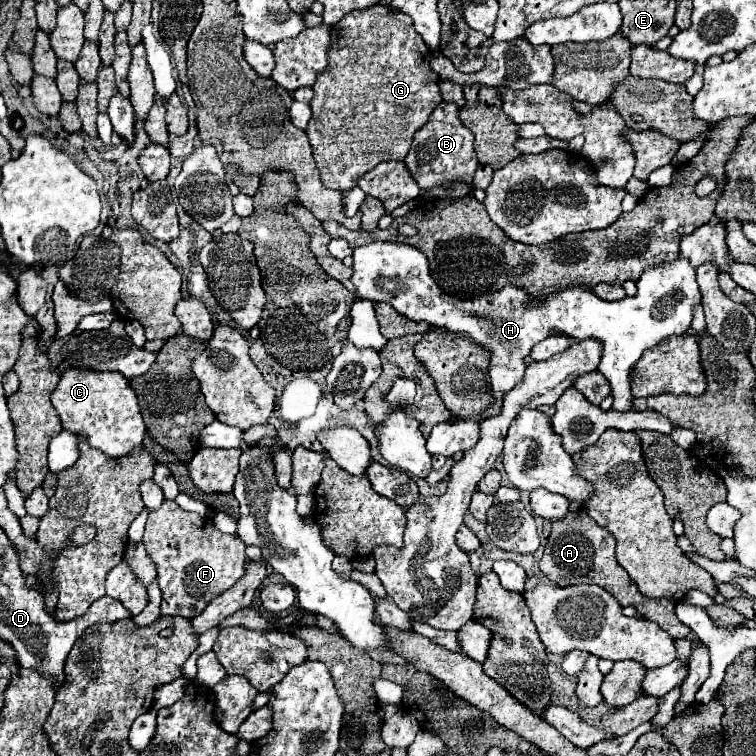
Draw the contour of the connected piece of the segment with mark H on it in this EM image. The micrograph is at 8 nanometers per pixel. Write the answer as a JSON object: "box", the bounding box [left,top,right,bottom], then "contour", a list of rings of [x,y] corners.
{"box":[353,242,701,456],"contour":[[[371,242],[353,250],[353,284],[359,290],[359,298],[371,302],[387,302],[399,314],[411,320],[423,320],[435,328],[447,328],[471,338],[477,346],[491,354],[491,390],[493,402],[483,414],[475,414],[469,420],[447,420],[433,426],[427,438],[427,452],[453,456],[467,452],[479,440],[479,426],[485,418],[493,418],[501,412],[505,394],[523,378],[525,358],[531,348],[549,338],[551,334],[569,336],[575,340],[599,340],[603,346],[599,372],[611,386],[615,412],[629,412],[633,408],[633,396],[629,390],[629,368],[641,358],[647,348],[657,346],[661,340],[677,334],[683,336],[691,328],[693,306],[701,302],[701,292],[695,278],[695,268],[677,258],[671,264],[647,268],[637,282],[637,296],[607,302],[583,288],[567,288],[545,298],[529,296],[521,286],[509,284],[493,294],[479,298],[455,298],[445,294],[429,272],[429,262],[423,252],[409,244]]]}

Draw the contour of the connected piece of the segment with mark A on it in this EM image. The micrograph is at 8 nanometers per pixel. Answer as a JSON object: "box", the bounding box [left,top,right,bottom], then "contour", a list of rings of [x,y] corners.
{"box":[539,510,691,640],"contour":[[[583,510],[569,512],[567,518],[553,522],[539,568],[557,586],[597,584],[597,586],[605,588],[609,594],[613,594],[617,598],[617,602],[621,606],[633,606],[639,612],[639,616],[643,616],[651,622],[657,622],[673,640],[687,638],[691,634],[691,630],[675,618],[673,602],[651,600],[651,598],[639,594],[639,588],[635,586],[635,582],[631,582],[629,574],[625,572],[623,566],[619,566],[619,562],[615,558],[615,538],[611,534],[607,534],[607,530],[601,528],[597,522],[593,522],[593,518],[589,518]]]}

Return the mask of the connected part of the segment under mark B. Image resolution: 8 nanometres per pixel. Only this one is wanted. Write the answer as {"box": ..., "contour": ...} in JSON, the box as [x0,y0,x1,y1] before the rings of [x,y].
{"box":[403,102,477,190],"contour":[[[441,102],[433,110],[429,122],[419,132],[415,132],[411,150],[403,162],[409,170],[409,174],[419,184],[419,188],[423,188],[423,190],[431,190],[435,186],[451,186],[455,182],[463,182],[469,188],[473,186],[473,176],[477,170],[477,158],[475,158],[475,150],[473,150],[473,134],[471,134],[471,130],[467,130],[461,124],[457,104]]]}

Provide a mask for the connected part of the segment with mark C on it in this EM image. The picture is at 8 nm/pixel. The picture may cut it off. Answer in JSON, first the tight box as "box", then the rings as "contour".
{"box":[51,368,145,458],"contour":[[[69,368],[61,374],[57,388],[51,394],[53,408],[61,418],[61,426],[71,434],[87,436],[89,444],[109,458],[123,458],[145,438],[145,424],[137,404],[137,394],[129,380],[119,372],[99,372]]]}

